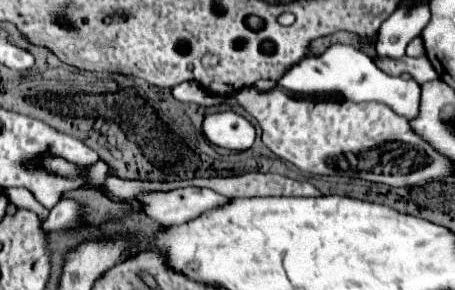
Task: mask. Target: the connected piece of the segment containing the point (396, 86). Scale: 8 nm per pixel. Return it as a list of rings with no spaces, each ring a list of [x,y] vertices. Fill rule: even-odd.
[[[334,44],[320,56],[306,56],[278,80],[278,86],[300,96],[340,96],[352,102],[382,102],[408,120],[418,114],[420,84],[414,78],[402,80],[384,74],[364,52],[346,44]]]

